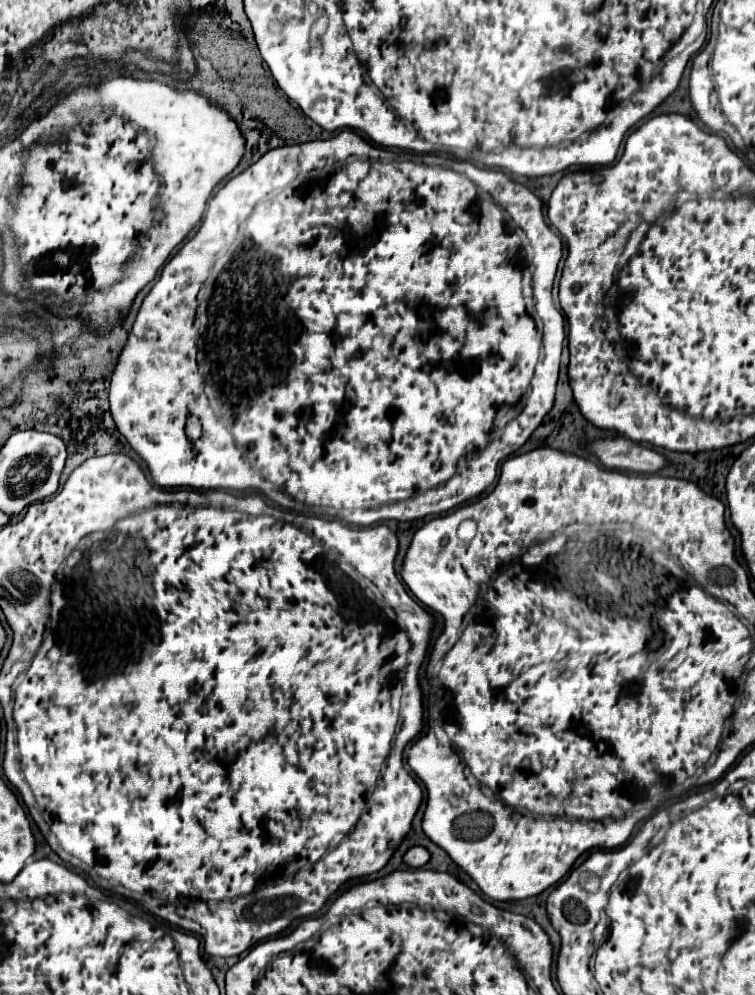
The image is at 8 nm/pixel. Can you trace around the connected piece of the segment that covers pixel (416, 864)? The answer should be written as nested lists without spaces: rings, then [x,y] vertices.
[[[411,847],[407,849],[407,853],[403,855],[403,861],[413,867],[413,869],[419,869],[423,867],[427,861],[429,861],[429,851],[425,847]]]

